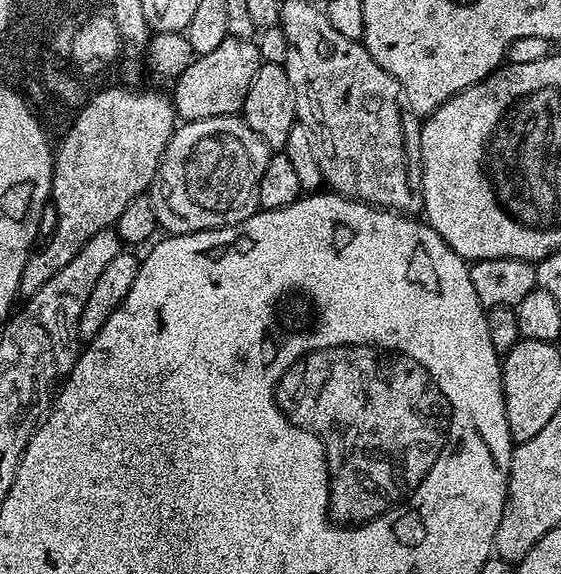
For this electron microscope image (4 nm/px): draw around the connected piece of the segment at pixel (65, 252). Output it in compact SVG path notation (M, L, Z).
M112 85L102 91L95 92L91 96L91 100L87 106L82 107L79 111L79 116L75 119L70 127L66 128L63 139L63 144L58 144L57 150L54 152L53 158L55 161L55 168L51 174L52 180L57 181L57 198L53 203L53 211L55 207L55 232L48 237L44 238L39 246L32 250L31 256L25 261L25 269L21 272L21 285L19 286L19 295L24 300L32 299L37 293L37 289L41 289L41 285L45 285L45 281L49 281L49 277L53 277L53 273L57 273L61 269L65 269L65 265L69 265L69 261L73 261L73 257L77 257L77 253L81 253L81 249L94 237L97 233L114 228L115 223L121 217L121 212L124 211L125 205L129 205L129 201L133 201L139 195L144 194L154 184L155 175L159 172L159 162L165 153L165 149L171 140L171 134L174 133L177 126L177 116L175 113L174 102L170 98L167 99L163 95L158 95L155 91L126 91L123 87Z

